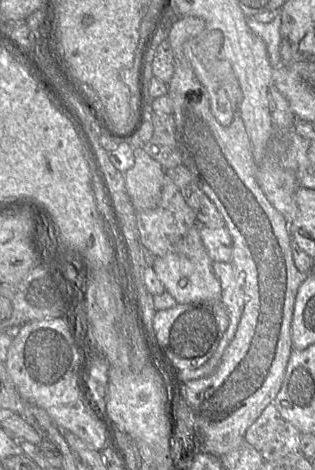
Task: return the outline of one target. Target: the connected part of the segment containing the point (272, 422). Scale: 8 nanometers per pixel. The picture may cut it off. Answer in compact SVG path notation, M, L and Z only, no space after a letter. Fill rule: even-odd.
M274 401L268 404L260 416L248 427L244 434L244 441L258 451L273 438L278 426L284 422Z

